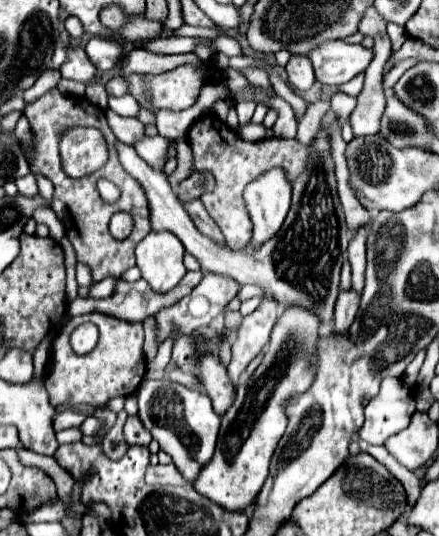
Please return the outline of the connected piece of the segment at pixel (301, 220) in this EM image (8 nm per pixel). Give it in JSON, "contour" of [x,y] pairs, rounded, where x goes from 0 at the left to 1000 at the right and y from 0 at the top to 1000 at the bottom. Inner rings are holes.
{"contour":[[[731,237],[708,263],[699,315],[667,341],[667,375],[654,397],[654,409],[636,435],[604,450],[590,461],[554,461],[544,468],[522,465],[517,457],[490,457],[476,442],[462,442],[453,427],[444,427],[435,405],[417,390],[399,356],[390,353],[376,323],[339,312],[298,271],[267,263],[267,285],[280,315],[312,334],[326,349],[335,379],[339,379],[339,409],[349,431],[390,431],[408,442],[426,472],[444,476],[458,491],[462,506],[503,509],[531,517],[544,532],[576,528],[604,539],[604,550],[617,550],[636,565],[686,569],[695,576],[718,580],[736,599],[754,599],[763,558],[772,550],[772,509],[781,494],[781,468],[795,457],[795,427],[786,420],[781,390],[772,382],[772,364],[763,360],[763,312],[754,293],[754,259],[749,244]]]}

